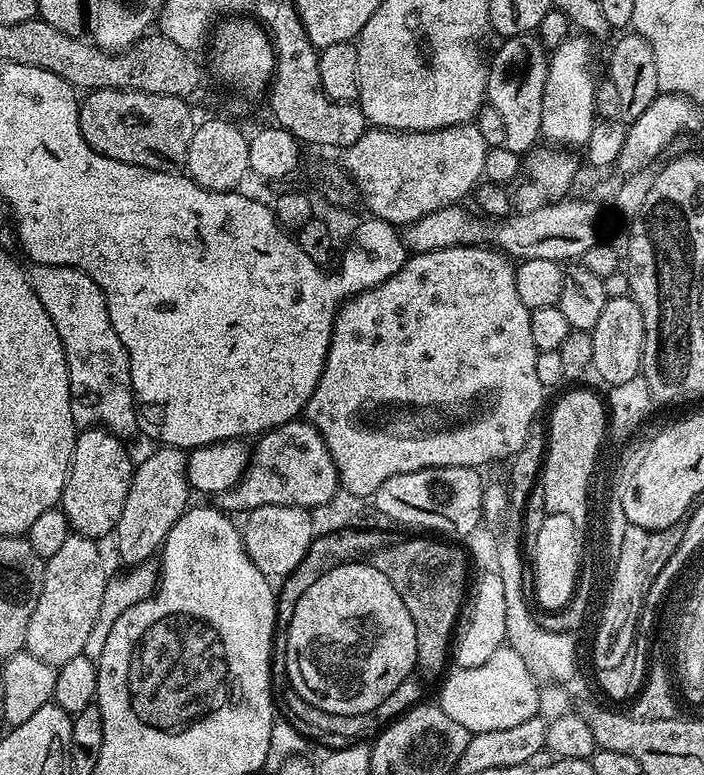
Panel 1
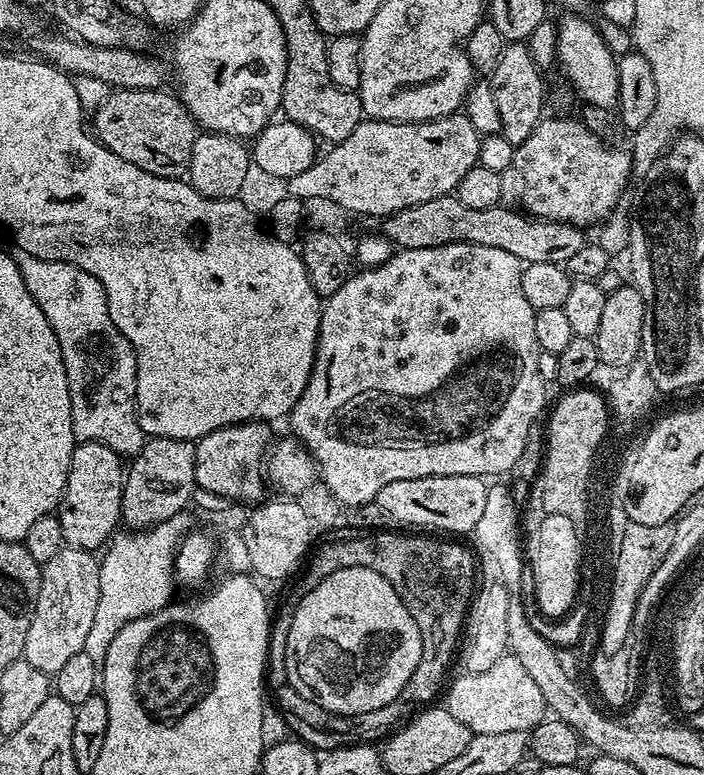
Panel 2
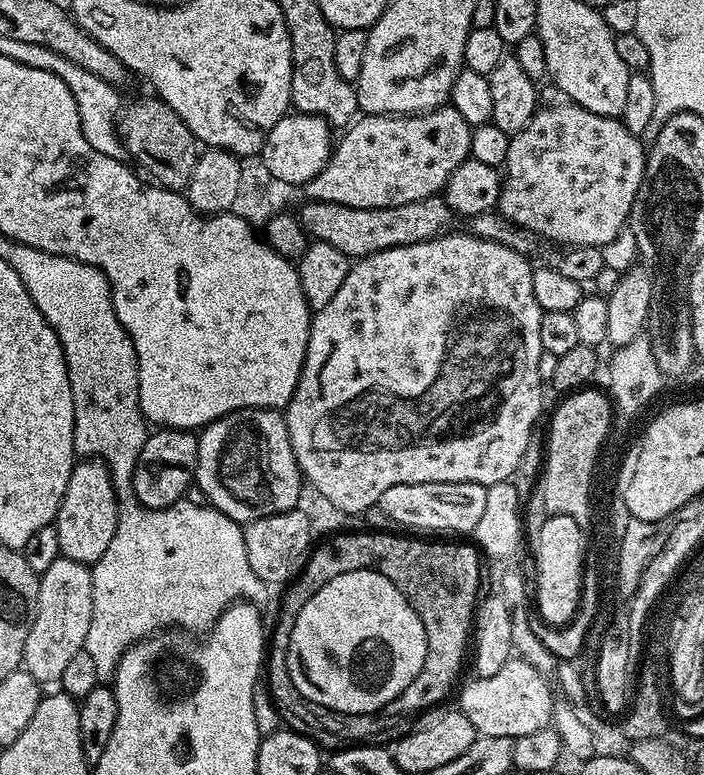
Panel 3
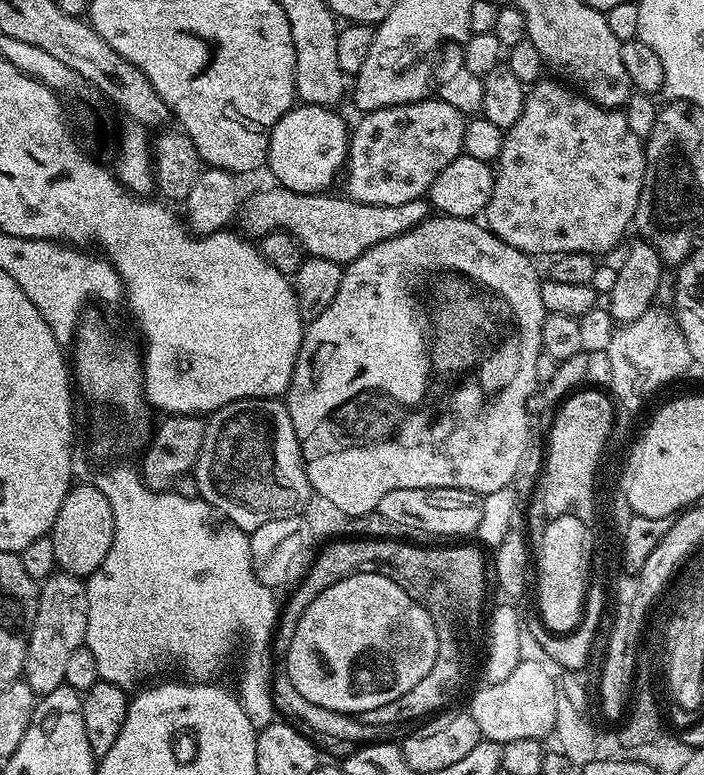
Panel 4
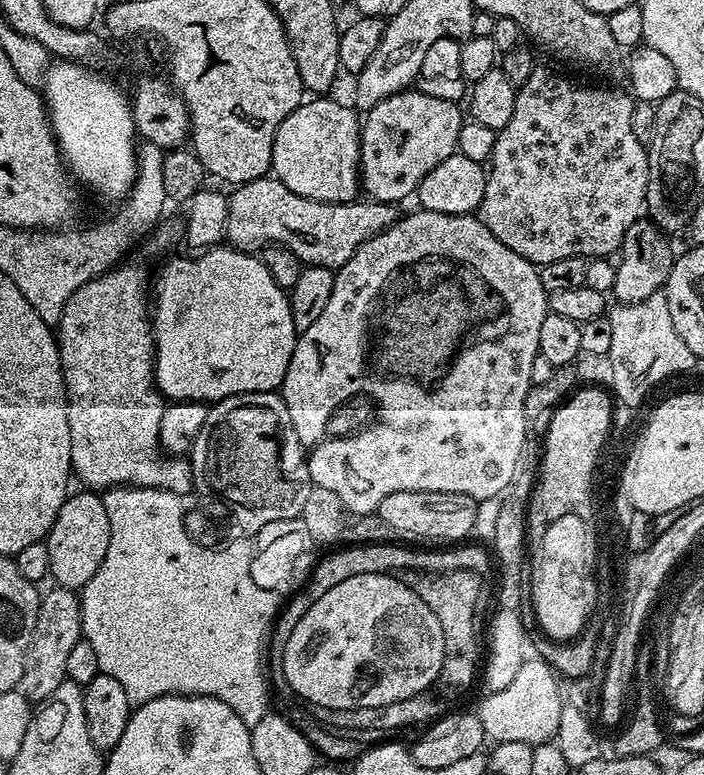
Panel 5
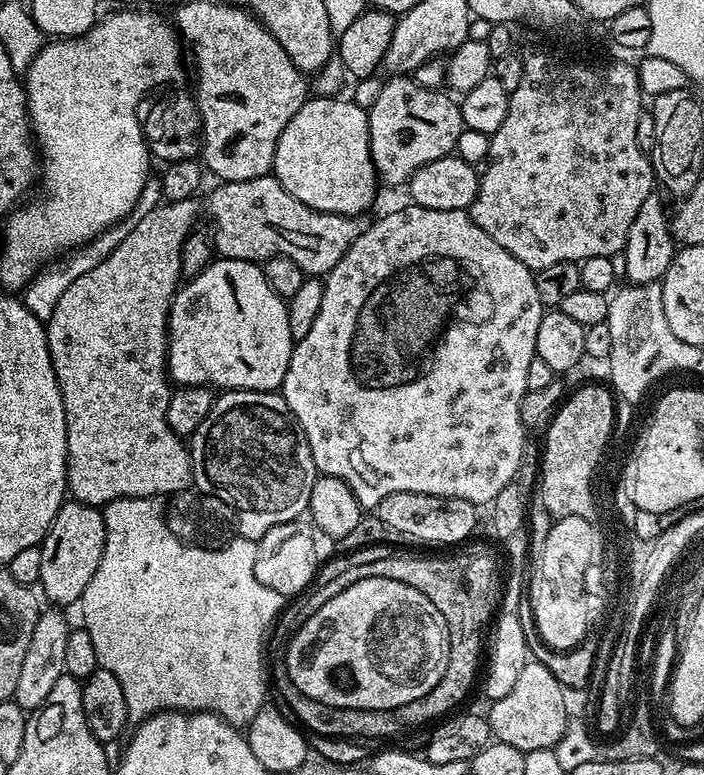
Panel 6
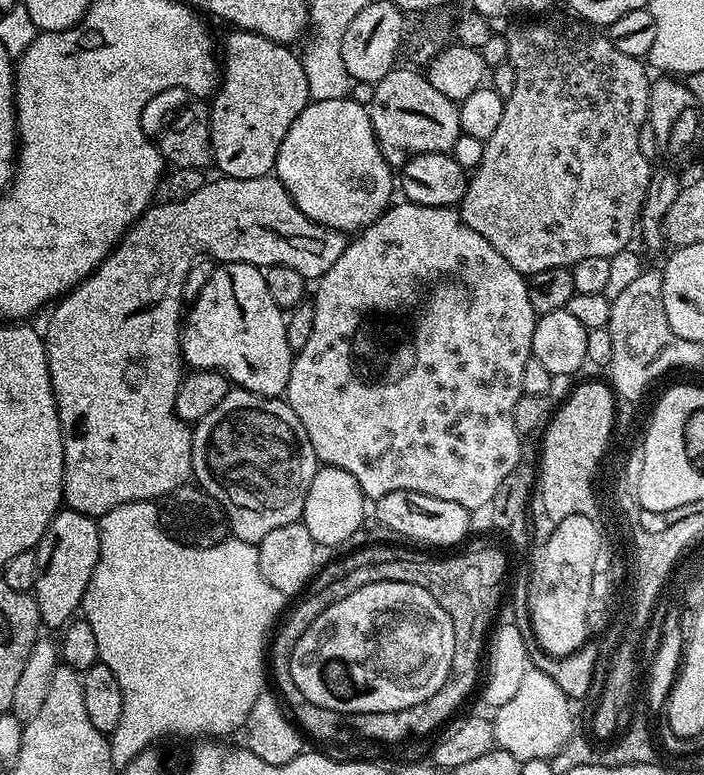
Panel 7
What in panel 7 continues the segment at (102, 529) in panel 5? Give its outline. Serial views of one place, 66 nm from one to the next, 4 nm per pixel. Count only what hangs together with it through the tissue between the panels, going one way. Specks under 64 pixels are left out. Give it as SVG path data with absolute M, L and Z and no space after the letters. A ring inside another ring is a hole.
M65 507L56 513L56 517L50 522L46 534L34 549L38 558L38 578L34 595L36 605L40 611L41 621L55 630L63 629L69 620L73 619L81 611L86 594L86 586L90 586L90 578L94 574L94 566L100 557L100 526L93 517L76 512L73 508Z

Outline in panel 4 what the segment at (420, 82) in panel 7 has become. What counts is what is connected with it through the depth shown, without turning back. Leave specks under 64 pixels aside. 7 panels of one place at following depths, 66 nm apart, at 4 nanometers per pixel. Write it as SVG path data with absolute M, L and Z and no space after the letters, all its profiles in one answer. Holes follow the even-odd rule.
M437 98L415 100L409 104L390 106L382 110L365 112L354 124L348 142L348 163L343 177L349 200L363 204L405 204L427 197L434 178L464 150L466 116L450 104Z

